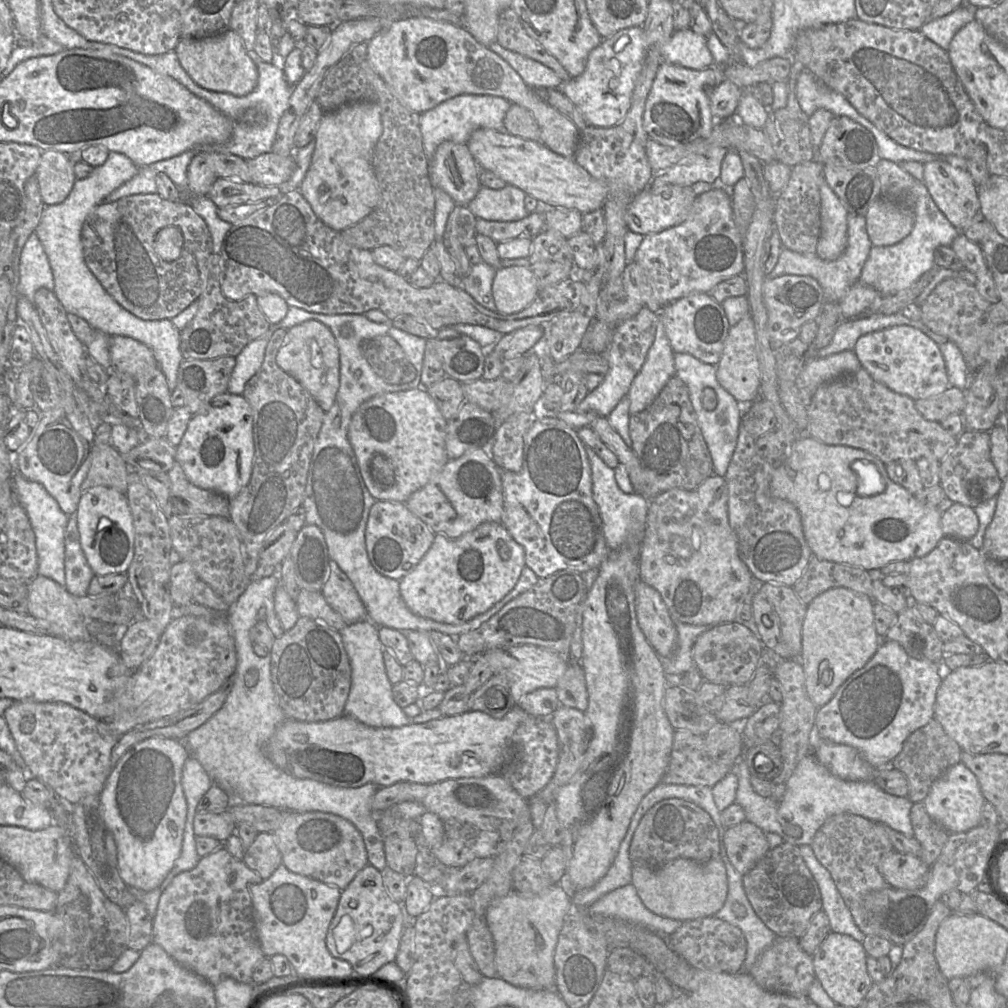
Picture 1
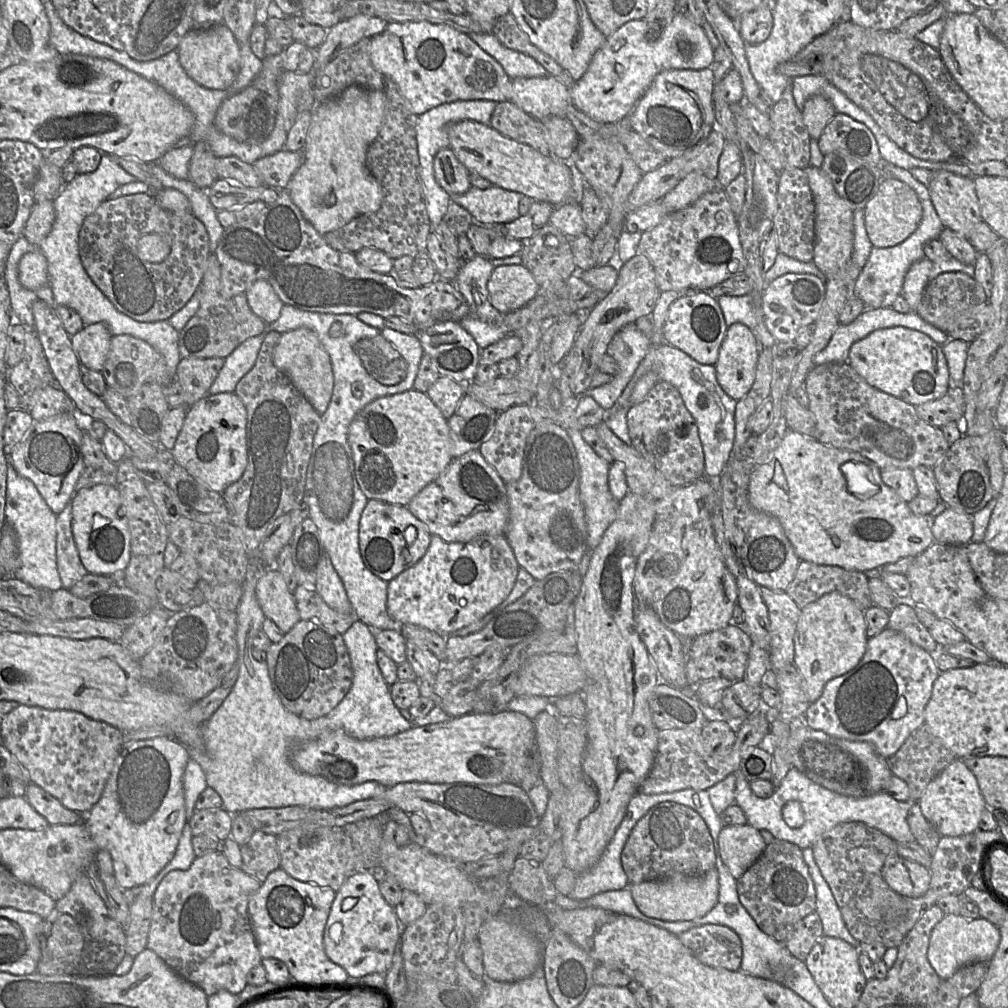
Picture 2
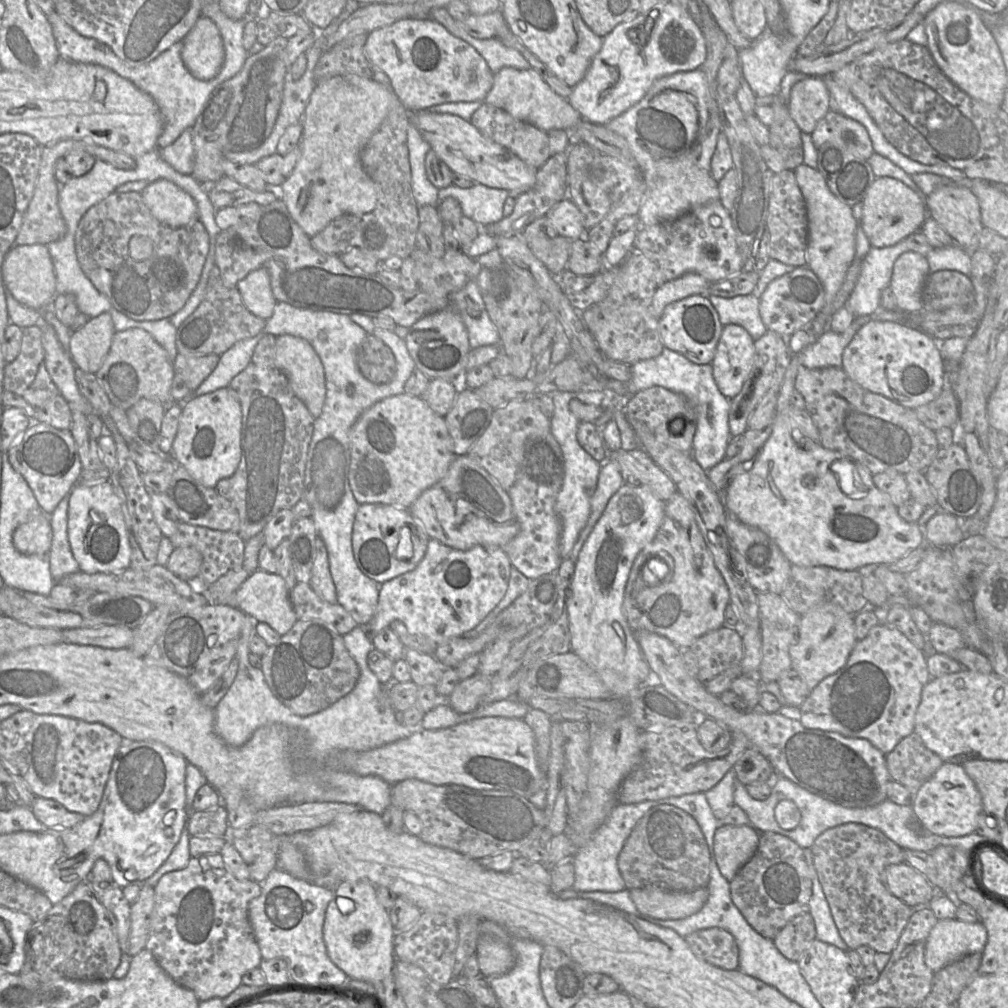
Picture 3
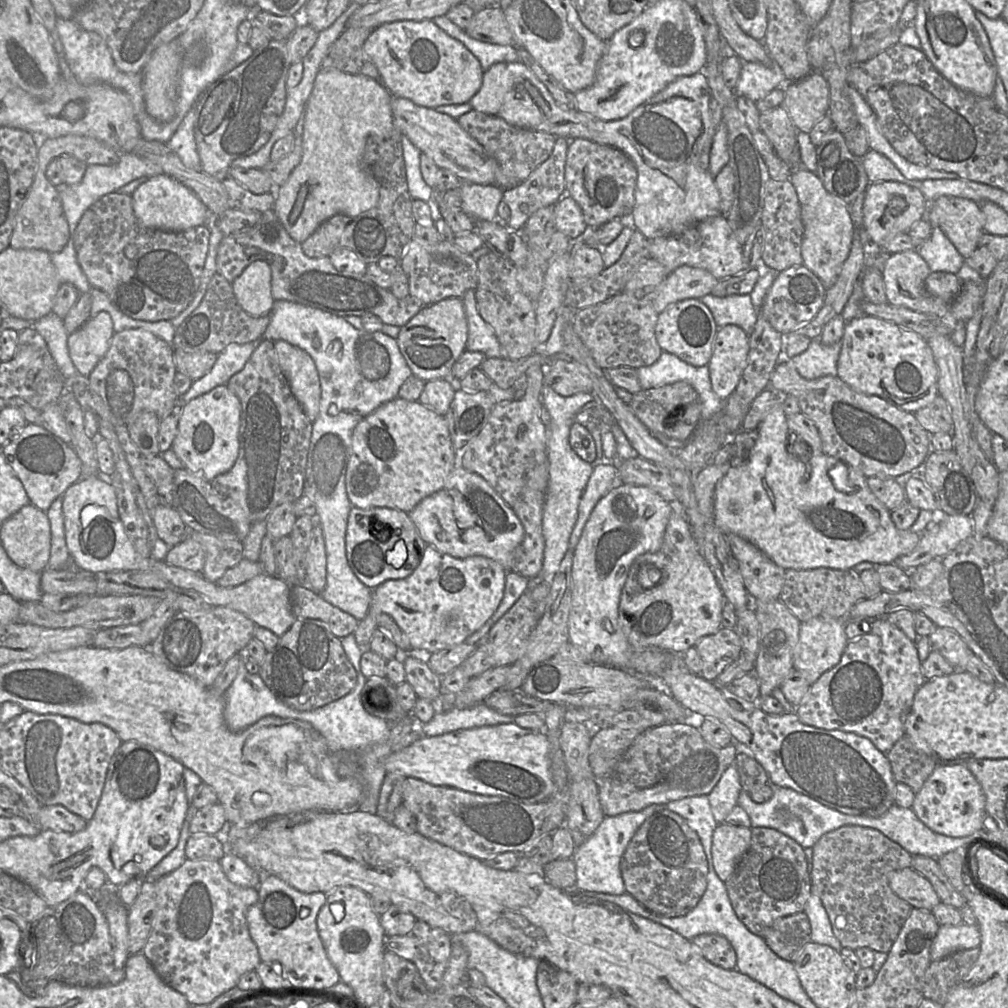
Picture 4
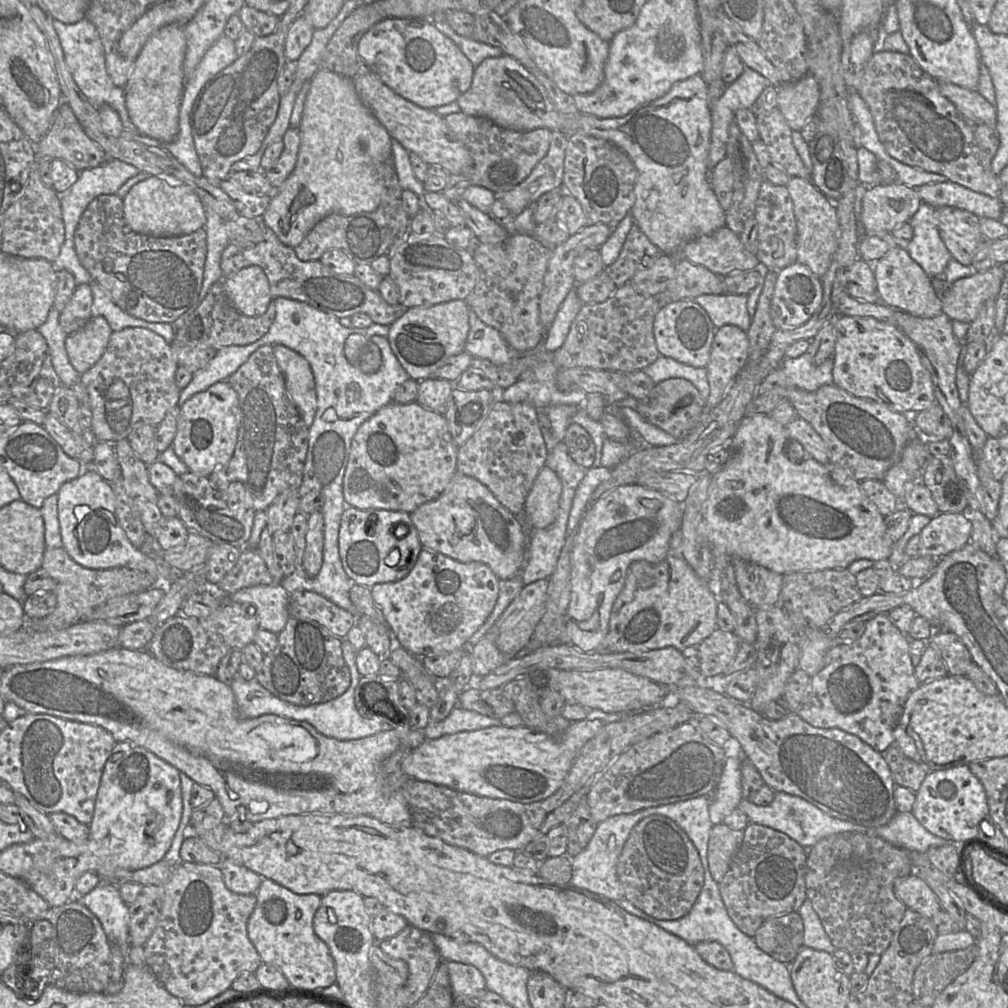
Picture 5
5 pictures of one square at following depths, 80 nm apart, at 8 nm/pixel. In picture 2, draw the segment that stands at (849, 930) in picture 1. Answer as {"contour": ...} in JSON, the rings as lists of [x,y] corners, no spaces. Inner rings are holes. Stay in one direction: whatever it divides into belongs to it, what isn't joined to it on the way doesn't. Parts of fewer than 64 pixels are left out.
{"contour":[[[809,847],[801,850],[804,861],[808,867],[809,874],[815,886],[815,912],[821,919],[823,935],[840,938],[852,946],[859,948],[861,943],[853,938],[849,933],[831,889],[822,876],[820,869],[814,859],[812,848]]]}

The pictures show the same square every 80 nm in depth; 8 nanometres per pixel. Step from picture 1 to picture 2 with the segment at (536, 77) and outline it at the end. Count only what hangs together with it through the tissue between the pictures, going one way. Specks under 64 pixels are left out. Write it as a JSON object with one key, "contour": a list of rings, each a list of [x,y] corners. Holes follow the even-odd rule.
{"contour":[[[470,33],[471,39],[497,60],[511,79],[546,76],[545,68],[533,58],[509,49],[493,33]]]}

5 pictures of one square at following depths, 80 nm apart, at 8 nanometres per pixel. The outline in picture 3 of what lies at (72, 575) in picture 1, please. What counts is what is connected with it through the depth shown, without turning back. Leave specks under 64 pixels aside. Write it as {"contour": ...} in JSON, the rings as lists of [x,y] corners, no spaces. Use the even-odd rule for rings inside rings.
{"contour":[[[70,491],[59,502],[56,509],[49,516],[52,531],[51,548],[49,551],[49,570],[54,582],[60,581],[67,575],[80,571],[75,561],[67,536],[67,514]]]}

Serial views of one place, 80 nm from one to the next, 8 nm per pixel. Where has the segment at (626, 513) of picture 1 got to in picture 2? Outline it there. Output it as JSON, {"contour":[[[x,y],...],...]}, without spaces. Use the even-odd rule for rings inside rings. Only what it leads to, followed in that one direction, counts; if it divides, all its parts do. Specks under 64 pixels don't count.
{"contour":[[[568,427],[565,430],[573,442],[580,465],[579,495],[585,512],[587,546],[592,550],[600,543],[604,532],[616,519],[619,500],[612,495],[608,486],[610,464],[600,458],[583,440],[581,430],[572,427]]]}

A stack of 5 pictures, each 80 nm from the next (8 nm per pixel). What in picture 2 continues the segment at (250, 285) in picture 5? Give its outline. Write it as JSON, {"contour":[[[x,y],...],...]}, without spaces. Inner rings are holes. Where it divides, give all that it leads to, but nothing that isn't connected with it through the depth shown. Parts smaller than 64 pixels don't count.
{"contour":[[[257,280],[246,291],[248,305],[266,324],[279,318],[284,303],[266,280]]]}

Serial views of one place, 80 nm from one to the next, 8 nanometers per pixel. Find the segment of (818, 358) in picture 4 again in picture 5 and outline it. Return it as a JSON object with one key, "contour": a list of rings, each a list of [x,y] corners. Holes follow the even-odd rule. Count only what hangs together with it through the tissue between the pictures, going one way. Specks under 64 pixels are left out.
{"contour":[[[804,352],[797,357],[784,357],[779,365],[791,383],[807,391],[815,391],[823,385],[832,384],[833,357],[816,365],[813,356]]]}

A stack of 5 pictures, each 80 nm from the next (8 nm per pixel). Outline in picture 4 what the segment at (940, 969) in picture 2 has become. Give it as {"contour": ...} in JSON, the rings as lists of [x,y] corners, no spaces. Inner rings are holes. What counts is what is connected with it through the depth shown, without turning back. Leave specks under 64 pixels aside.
{"contour":[[[961,923],[957,926],[942,925],[930,948],[930,960],[941,960],[955,952],[978,947],[981,933],[978,927]]]}

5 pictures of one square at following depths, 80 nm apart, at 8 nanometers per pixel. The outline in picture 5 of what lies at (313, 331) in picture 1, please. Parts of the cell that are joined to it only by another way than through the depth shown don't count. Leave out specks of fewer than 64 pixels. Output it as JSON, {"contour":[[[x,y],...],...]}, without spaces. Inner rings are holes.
{"contour":[[[281,344],[273,345],[277,364],[283,373],[287,394],[307,427],[314,421],[317,395],[314,376],[308,361]]]}

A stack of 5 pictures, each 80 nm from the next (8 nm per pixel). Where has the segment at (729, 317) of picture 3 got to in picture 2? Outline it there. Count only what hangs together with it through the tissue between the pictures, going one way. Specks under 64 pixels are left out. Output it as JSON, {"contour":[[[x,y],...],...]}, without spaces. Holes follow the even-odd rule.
{"contour":[[[750,294],[743,296],[721,296],[717,298],[719,307],[723,313],[723,317],[727,326],[733,323],[742,323],[746,325],[754,334],[756,342],[758,342],[758,354],[761,352],[762,348],[771,348],[776,343],[776,340],[771,335],[771,333],[766,328],[763,314],[761,311],[761,298],[760,298],[760,309],[755,304],[753,297]]]}

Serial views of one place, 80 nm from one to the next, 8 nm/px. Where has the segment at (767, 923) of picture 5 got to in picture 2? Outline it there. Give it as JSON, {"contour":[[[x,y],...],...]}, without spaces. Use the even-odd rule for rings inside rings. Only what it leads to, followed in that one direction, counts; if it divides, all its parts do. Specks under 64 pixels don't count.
{"contour":[[[816,912],[808,914],[795,927],[784,942],[788,951],[797,959],[804,961],[816,941],[823,936],[823,926]]]}

